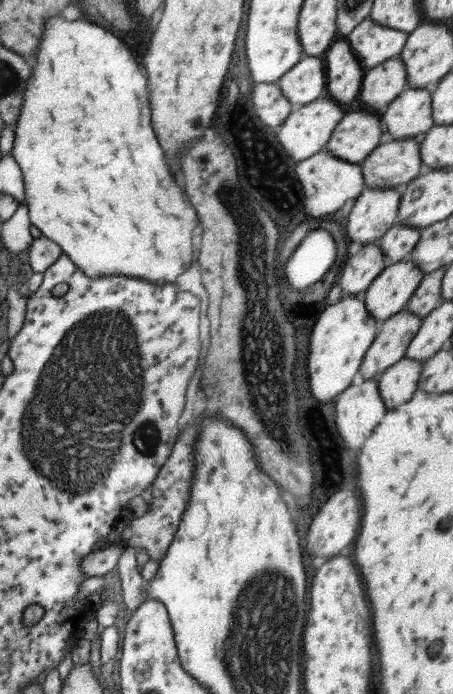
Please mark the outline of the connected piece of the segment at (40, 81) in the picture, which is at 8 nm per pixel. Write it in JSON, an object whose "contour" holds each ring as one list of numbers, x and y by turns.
{"contour":[[62,16,47,18,43,36,39,40,37,54,31,58,31,76,27,80,23,102,19,108,19,116,14,127,14,141,11,157,18,164,23,177,26,208,31,225,35,225,43,237,55,242,72,264,85,276,127,276,139,278,155,284,173,284,177,276,189,268,193,260,193,228,197,226,198,216,195,209,183,201,181,184,175,175,169,171,165,163,164,150,161,149,156,134,152,128,148,96,145,95,145,76,139,72,130,50,117,39,118,34,91,22,91,19,67,21]]}

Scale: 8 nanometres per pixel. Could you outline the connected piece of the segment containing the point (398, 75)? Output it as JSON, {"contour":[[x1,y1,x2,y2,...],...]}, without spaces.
{"contour":[[399,55,364,71,359,96,366,110,383,114,386,106,406,87,405,65]]}

